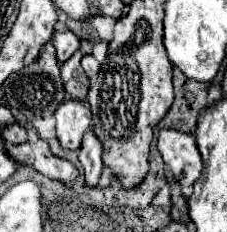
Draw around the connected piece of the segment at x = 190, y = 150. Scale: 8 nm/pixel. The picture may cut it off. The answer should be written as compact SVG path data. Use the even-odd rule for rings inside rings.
M161 129L157 145L165 165L179 179L179 183L183 187L191 187L203 169L195 137L177 129Z

